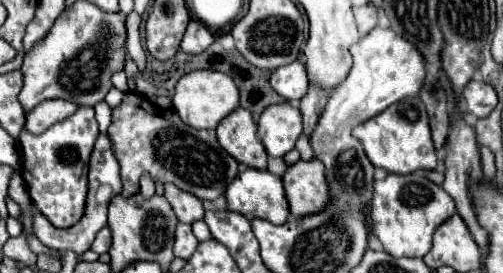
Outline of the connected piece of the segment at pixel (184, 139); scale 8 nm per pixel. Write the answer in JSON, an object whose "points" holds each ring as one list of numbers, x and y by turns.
{"points":[[126,93,122,103,112,109,108,133,120,163,124,197,136,195,140,191,140,177,148,173,154,183,174,183,176,187,194,193,200,201,214,201,224,195,224,189,240,171,238,161,220,147,214,129,192,129,180,121,174,109,160,109,138,93]]}

